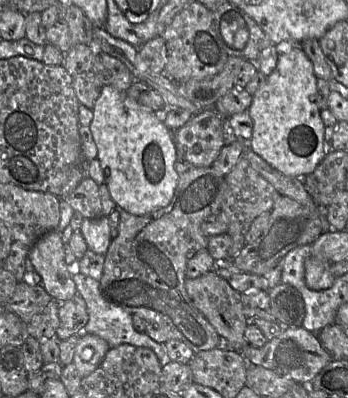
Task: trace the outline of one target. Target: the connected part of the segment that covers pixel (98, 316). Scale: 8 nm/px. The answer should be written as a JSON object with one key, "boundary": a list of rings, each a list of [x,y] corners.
{"boundary":[[[81,272],[73,274],[73,280],[76,284],[78,294],[85,300],[89,315],[89,319],[85,325],[83,333],[95,334],[103,338],[111,348],[123,343],[150,348],[155,352],[162,366],[170,361],[162,343],[153,340],[145,332],[138,332],[135,330],[132,322],[133,314],[128,313],[104,298],[101,293],[100,282],[98,280],[82,274]]]}

